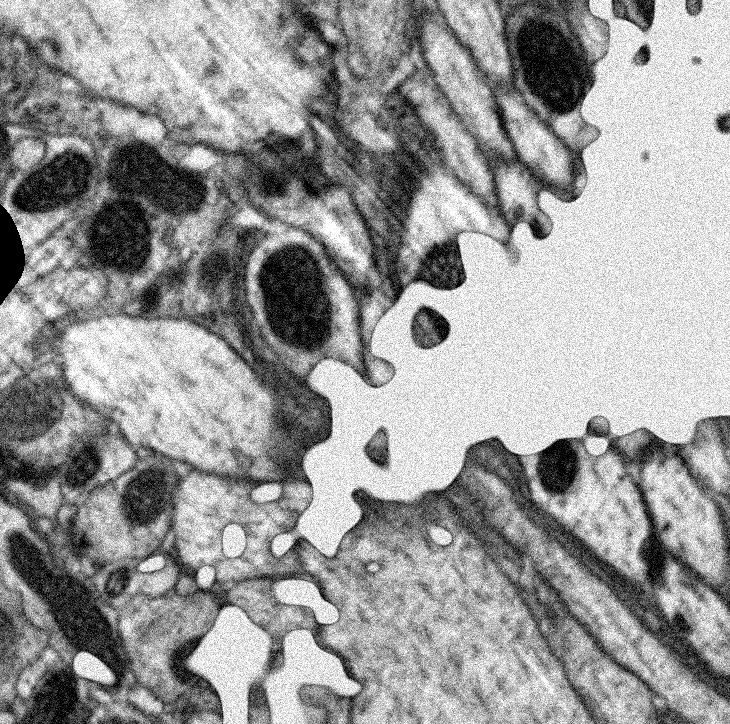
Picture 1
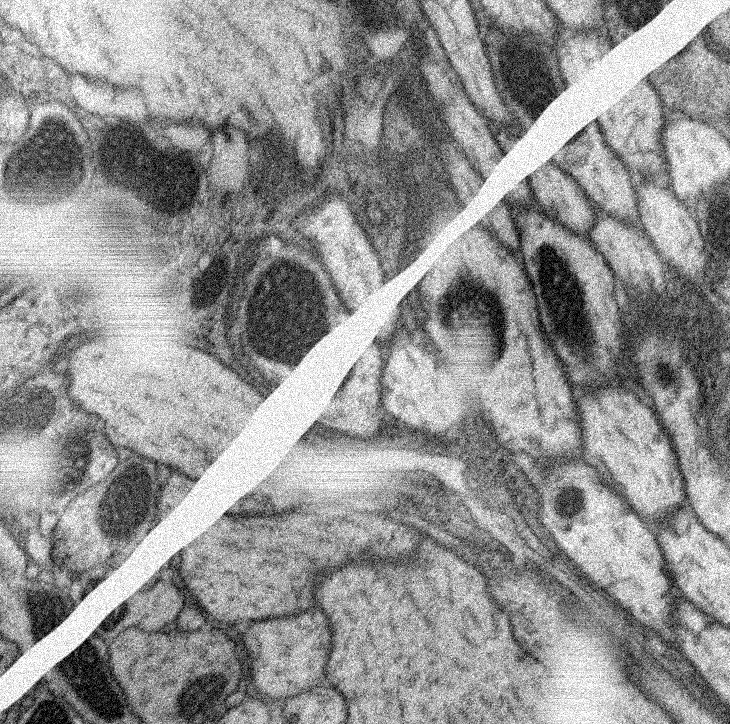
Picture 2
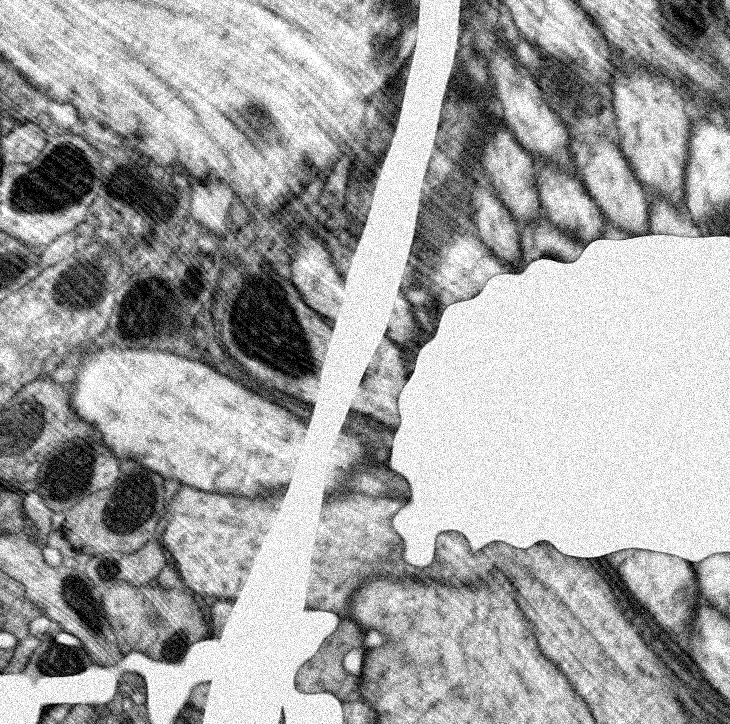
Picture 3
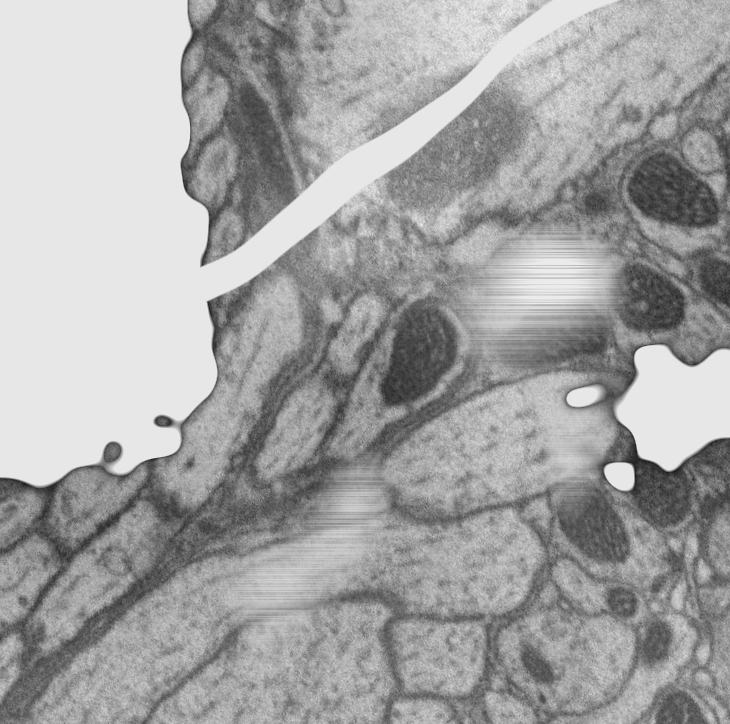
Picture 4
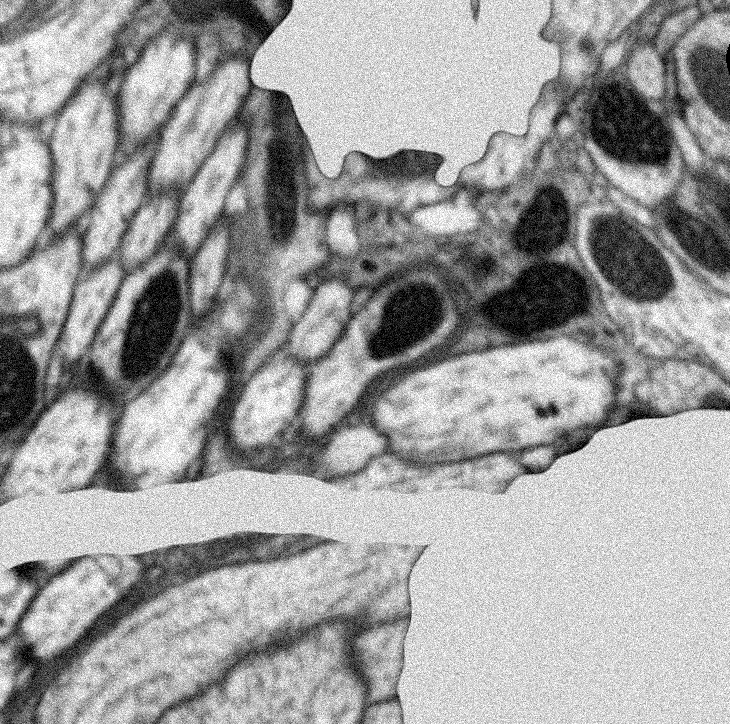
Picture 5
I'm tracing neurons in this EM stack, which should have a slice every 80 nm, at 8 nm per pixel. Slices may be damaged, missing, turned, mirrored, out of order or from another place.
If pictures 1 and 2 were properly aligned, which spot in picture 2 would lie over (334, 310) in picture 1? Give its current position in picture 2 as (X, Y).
(322, 324)

